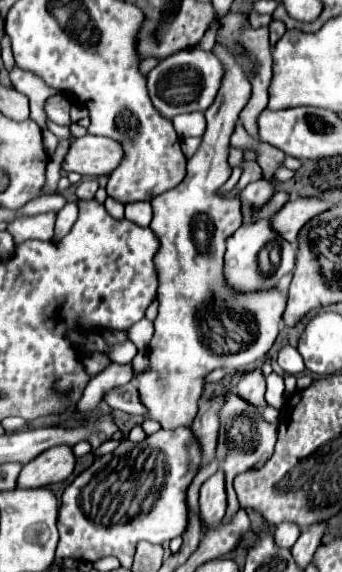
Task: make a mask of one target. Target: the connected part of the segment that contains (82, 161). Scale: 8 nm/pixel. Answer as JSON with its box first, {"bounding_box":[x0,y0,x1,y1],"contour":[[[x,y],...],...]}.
{"bounding_box":[62,135,124,175],"contour":[[[84,135],[72,141],[62,169],[80,175],[110,175],[124,159],[124,149],[118,141],[108,137]]]}

